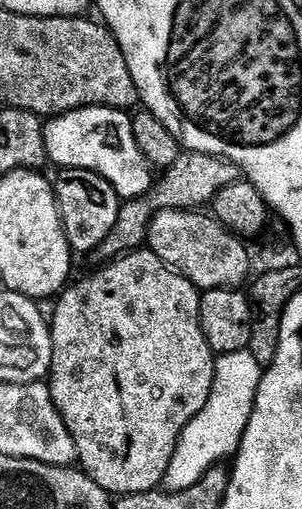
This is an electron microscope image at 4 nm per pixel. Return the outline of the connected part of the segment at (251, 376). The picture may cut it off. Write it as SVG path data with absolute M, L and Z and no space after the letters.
M247 351L224 353L214 361L214 381L212 394L208 394L208 402L204 402L204 410L188 422L182 432L180 442L176 446L176 454L172 454L172 462L166 471L165 487L171 492L188 490L196 486L204 478L209 468L221 465L222 459L233 457L242 441L242 435L250 418L256 394L260 390L260 382L264 366L252 358Z

